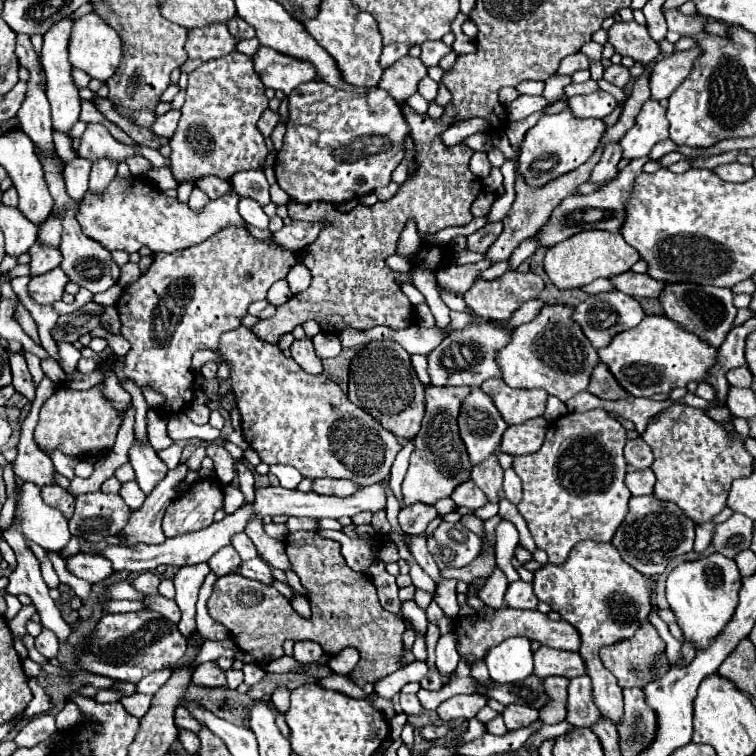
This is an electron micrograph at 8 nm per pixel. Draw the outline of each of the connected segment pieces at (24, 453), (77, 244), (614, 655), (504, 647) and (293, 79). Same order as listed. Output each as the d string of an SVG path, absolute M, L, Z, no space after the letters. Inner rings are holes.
M43 378L41 384L37 386L37 398L31 404L31 412L23 422L21 440L17 444L17 458L11 462L17 478L21 478L25 482L35 482L39 488L45 484L53 484L53 472L55 472L49 456L33 440L33 430L35 430L37 418L39 418L39 406L51 394L53 394L51 380Z
M69 206L69 210L65 212L65 218L63 218L65 230L63 230L63 240L61 240L61 248L59 248L63 254L61 268L65 270L65 274L69 274L71 282L91 290L93 294L105 292L117 282L119 266L113 262L111 252L107 252L103 246L97 246L97 242L93 242L89 236L83 234L79 222L75 220L75 212L77 212L77 206Z
M645 622L637 636L599 652L603 666L617 678L621 688L645 688L655 680L651 674L657 654L665 652L665 642L651 622Z
M507 638L493 650L485 660L489 674L499 684L513 684L533 674L533 652L527 638Z
M265 46L257 50L253 60L255 60L255 70L261 76L263 84L273 90L283 90L285 96L299 84L313 80L317 74L311 62L299 60L293 56L285 56Z

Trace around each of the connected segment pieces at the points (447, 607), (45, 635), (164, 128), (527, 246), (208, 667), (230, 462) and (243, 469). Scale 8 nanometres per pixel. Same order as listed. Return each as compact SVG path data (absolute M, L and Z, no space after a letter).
M455 579L443 580L436 586L435 602L448 617L454 618L458 615L459 605L457 602L456 586L458 581Z
M43 630L37 638L35 638L35 648L47 658L55 658L57 652L59 652L59 642L57 638L53 638L53 634L49 634L49 630Z
M169 110L167 114L163 114L161 118L155 120L155 124L151 126L151 130L153 130L157 136L161 136L161 138L171 138L171 136L175 134L179 116L181 116L179 110Z
M531 240L521 242L521 246L517 246L517 250L515 250L515 252L511 254L511 258L509 258L509 270L517 270L517 266L519 266L525 258L529 258L533 252L535 252L535 242L531 242Z
M205 662L195 668L193 682L201 686L225 686L225 672L217 666L217 662Z
M209 444L207 446L207 456L213 458L213 462L215 462L217 478L221 478L223 484L231 484L231 480L235 476L235 460L231 458L231 454L223 446Z
M241 460L239 464L237 464L237 476L239 476L239 488L241 488L241 492L243 492L243 496L245 496L245 502L253 502L255 500L255 488L253 488L253 472L245 466L245 462Z

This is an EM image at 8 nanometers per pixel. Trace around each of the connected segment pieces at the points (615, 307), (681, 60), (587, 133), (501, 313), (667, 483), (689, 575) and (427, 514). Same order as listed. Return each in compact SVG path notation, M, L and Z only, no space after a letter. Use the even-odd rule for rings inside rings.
M609 290L609 292L589 296L585 302L581 302L573 310L571 318L583 328L583 334L589 338L589 342L595 348L605 348L613 340L615 334L619 334L623 330L629 330L629 328L635 328L645 318L645 312L633 296L627 296L619 290Z
M695 46L691 50L675 52L665 60L659 60L651 72L651 98L653 100L669 98L675 92L675 88L691 74L693 64L699 56L701 48Z
M569 108L559 114L543 116L527 134L521 144L519 154L519 172L533 186L543 186L549 180L571 172L591 158L597 150L607 126L599 118L575 118Z
M505 272L493 282L477 280L465 292L465 302L475 314L487 320L509 320L523 302L537 298L541 290L543 280L537 274Z
M675 404L659 414L641 436L653 450L655 462L651 470L657 476L655 496L675 502L695 524L709 522L725 508L729 486L737 478L753 472L753 458L747 454L743 442L729 442L729 436L699 408Z
M709 554L703 560L683 562L667 576L667 602L677 618L685 642L693 644L697 652L709 648L711 640L725 630L737 608L737 590L741 588L741 574L735 560L721 554Z
M411 506L409 510L399 512L399 526L407 534L421 534L435 516L437 510L433 506Z

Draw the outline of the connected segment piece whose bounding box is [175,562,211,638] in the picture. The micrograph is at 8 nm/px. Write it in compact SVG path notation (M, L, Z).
M203 562L203 564L197 564L197 566L189 566L189 568L183 566L175 576L175 590L177 590L175 602L183 612L177 628L185 638L191 638L195 634L197 594L199 594L199 588L201 588L201 584L203 584L203 580L209 572L211 572L209 564Z

